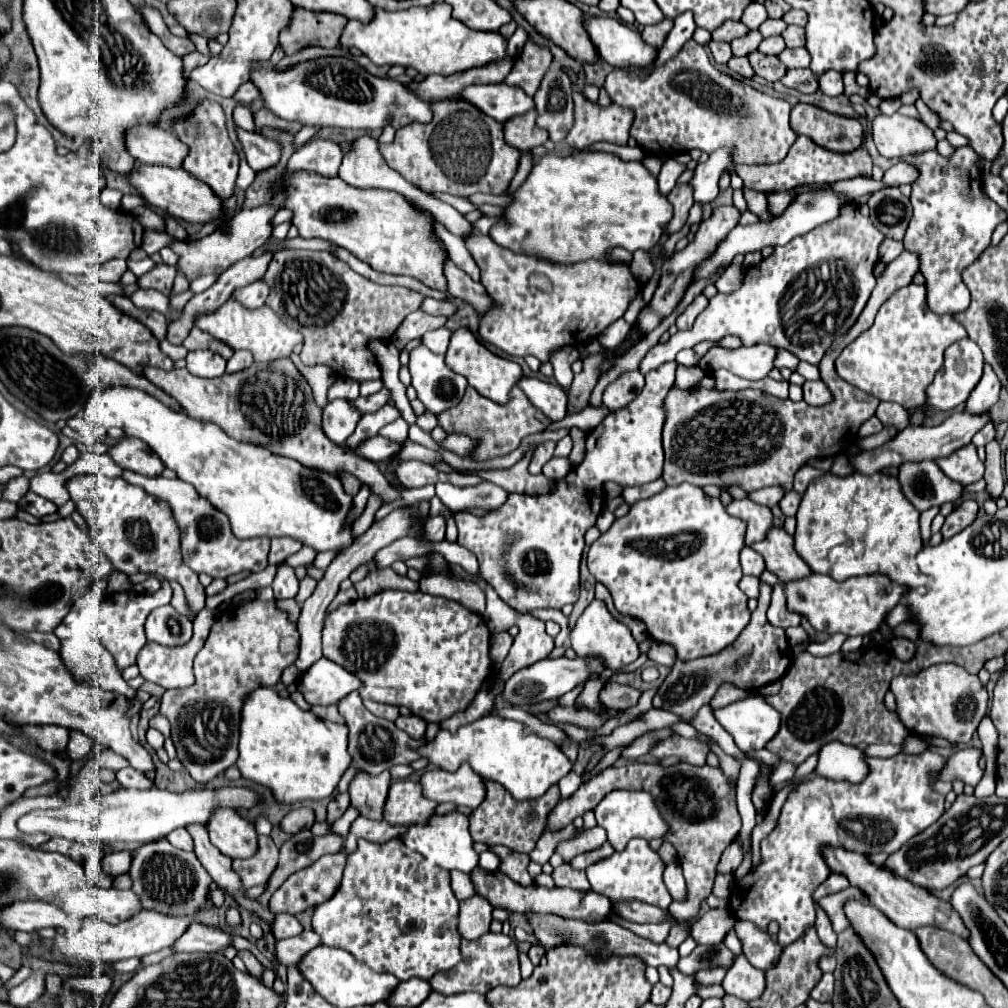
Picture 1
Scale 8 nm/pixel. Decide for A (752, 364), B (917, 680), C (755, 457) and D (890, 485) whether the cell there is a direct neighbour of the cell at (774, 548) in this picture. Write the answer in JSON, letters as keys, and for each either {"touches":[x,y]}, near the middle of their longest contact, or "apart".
{"A":"apart","B":"apart","C":"apart","D":{"touches":[799,555]}}

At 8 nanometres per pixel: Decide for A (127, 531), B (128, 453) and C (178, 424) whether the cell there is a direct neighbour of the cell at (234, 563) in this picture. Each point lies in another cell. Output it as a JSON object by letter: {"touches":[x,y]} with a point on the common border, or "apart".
{"A":{"touches":[173,516]},"B":{"touches":[140,474]},"C":{"touches":[221,512]}}

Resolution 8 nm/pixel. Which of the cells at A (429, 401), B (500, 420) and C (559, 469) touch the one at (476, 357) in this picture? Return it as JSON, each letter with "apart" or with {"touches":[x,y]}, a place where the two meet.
{"A":{"touches":[455,372]},"B":{"touches":[491,399]},"C":"apart"}

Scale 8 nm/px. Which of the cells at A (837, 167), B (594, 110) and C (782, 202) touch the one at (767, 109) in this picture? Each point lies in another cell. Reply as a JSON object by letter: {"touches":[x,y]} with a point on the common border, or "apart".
{"A":{"touches":[768,162]},"B":{"touches":[634,113]},"C":"apart"}

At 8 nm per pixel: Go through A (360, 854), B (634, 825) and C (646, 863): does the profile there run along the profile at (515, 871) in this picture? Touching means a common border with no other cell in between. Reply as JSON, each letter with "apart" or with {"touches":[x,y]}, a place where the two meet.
{"A":"apart","B":"apart","C":"apart"}

